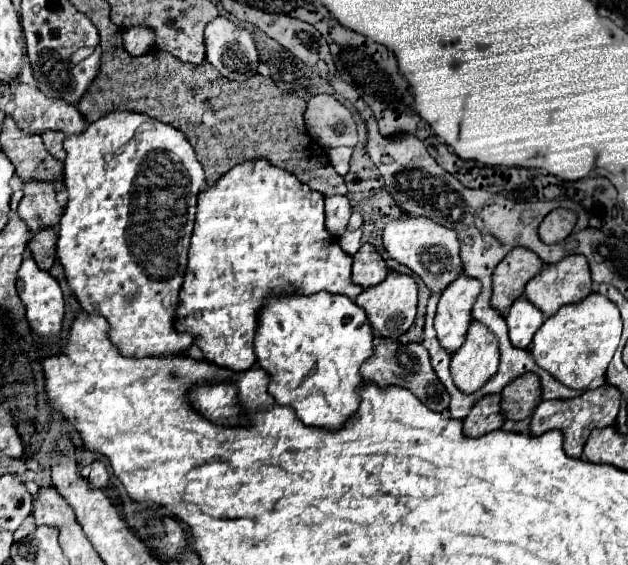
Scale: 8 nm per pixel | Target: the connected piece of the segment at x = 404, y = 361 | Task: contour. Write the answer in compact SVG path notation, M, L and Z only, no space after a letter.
M376 337L374 345L376 345L376 353L372 355L372 359L368 359L362 365L362 373L364 373L366 381L372 381L372 383L376 383L382 389L390 387L390 385L410 389L412 393L416 393L416 397L428 409L432 409L436 413L442 413L444 409L448 409L448 405L450 405L450 393L446 391L446 387L436 377L436 373L434 373L434 369L430 365L430 355L428 355L428 351L420 343L402 345L402 343L392 341L392 339Z

